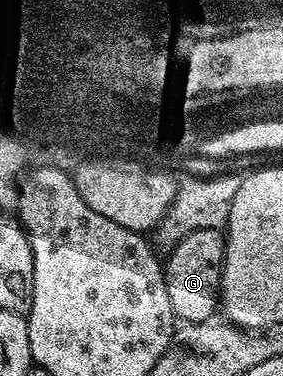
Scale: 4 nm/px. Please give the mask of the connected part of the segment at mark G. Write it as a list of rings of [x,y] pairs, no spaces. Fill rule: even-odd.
[[[201,228],[190,230],[178,239],[179,242],[165,258],[163,279],[165,292],[169,292],[169,304],[173,304],[173,312],[180,323],[209,322],[216,317],[221,306],[221,287],[223,285],[223,257],[227,251],[227,240],[222,229]]]

